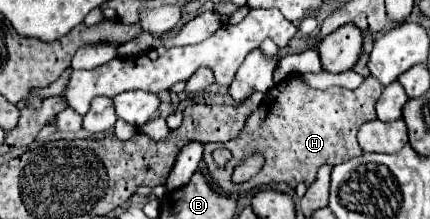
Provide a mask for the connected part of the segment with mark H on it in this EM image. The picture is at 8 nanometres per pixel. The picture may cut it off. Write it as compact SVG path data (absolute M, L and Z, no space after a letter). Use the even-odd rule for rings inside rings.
M293 74L287 80L275 84L265 94L261 108L247 118L243 132L235 140L229 140L225 144L205 146L203 158L207 162L207 168L225 192L241 192L275 182L287 182L291 186L305 182L309 186L313 184L317 168L321 164L335 166L363 154L357 142L357 132L361 124L377 118L375 104L381 96L381 90L383 86L373 76L367 76L357 90L347 90L339 86L327 90L315 90L315 88L307 88L307 84L303 84L303 78L299 74ZM223 146L231 150L233 158L225 166L217 166L213 160L213 150ZM251 152L261 152L265 156L263 170L253 180L247 180L243 184L231 182L235 164L245 156L249 156Z

